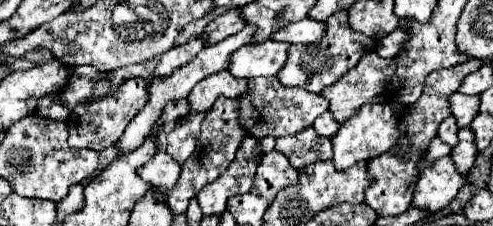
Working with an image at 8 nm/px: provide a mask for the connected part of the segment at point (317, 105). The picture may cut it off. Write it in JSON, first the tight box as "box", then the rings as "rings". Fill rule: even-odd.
{"box":[238,77,328,139],"rings":[[[256,77],[248,81],[248,91],[242,97],[238,97],[238,103],[240,103],[238,109],[240,127],[256,139],[266,135],[272,137],[296,135],[308,129],[318,115],[328,111],[328,99],[298,87],[284,87],[280,85],[278,77]]]}

